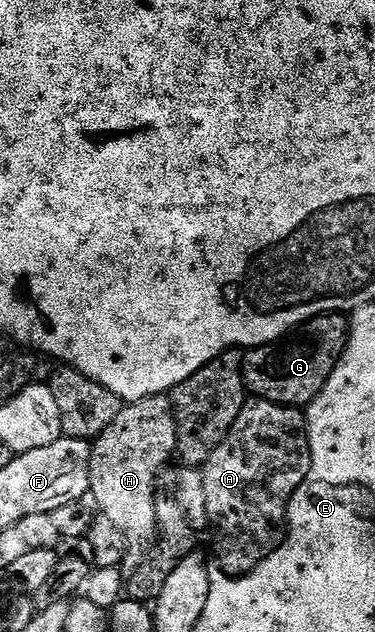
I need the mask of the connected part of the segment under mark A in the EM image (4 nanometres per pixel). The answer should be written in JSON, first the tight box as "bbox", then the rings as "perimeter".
{"bbox":[202,400,311,577],"perimeter":[[[245,400],[228,437],[202,466],[219,572],[244,577],[280,546],[286,536],[288,504],[306,479],[311,462],[306,417],[299,408]]]}

